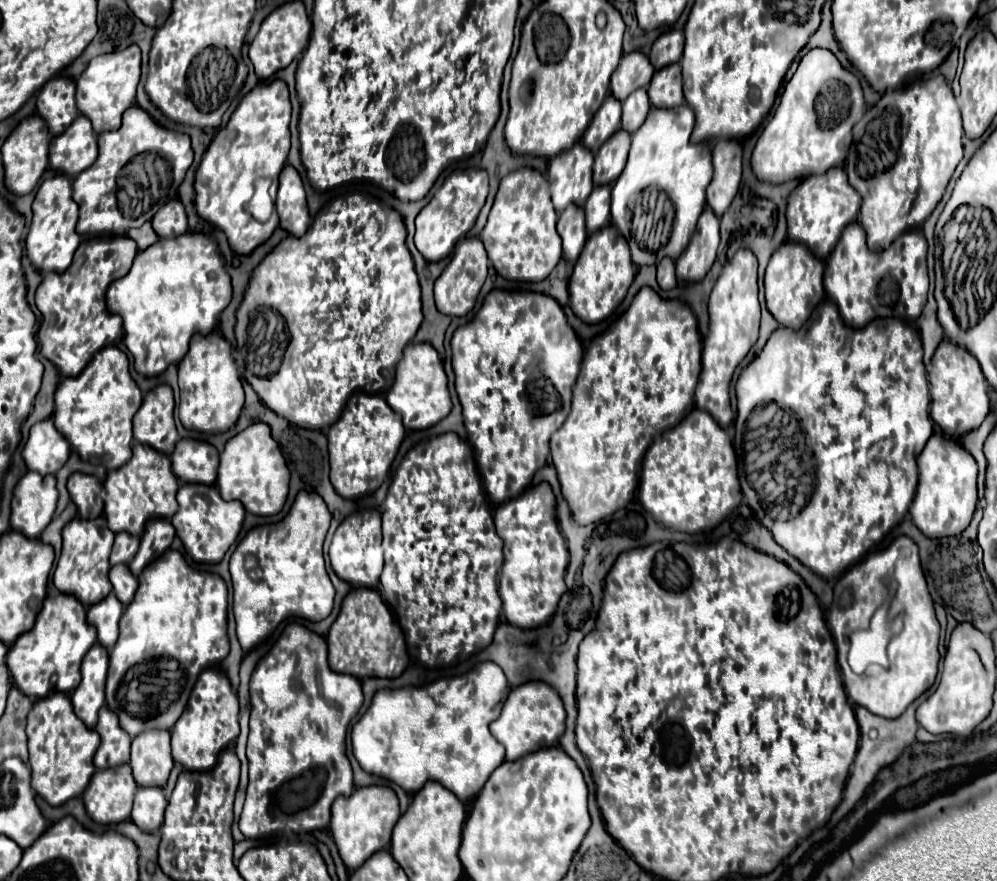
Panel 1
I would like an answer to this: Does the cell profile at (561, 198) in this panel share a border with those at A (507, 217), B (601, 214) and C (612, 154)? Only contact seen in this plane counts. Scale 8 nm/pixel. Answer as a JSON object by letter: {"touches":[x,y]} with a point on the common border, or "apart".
{"A":{"touches":[550,195]},"B":{"touches":[588,196]},"C":{"touches":[592,170]}}

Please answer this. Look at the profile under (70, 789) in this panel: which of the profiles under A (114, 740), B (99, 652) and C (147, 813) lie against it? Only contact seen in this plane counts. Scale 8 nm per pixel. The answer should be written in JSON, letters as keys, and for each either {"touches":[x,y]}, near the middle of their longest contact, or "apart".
{"A":{"touches":[97,749]},"B":{"touches":[77,715]},"C":"apart"}

